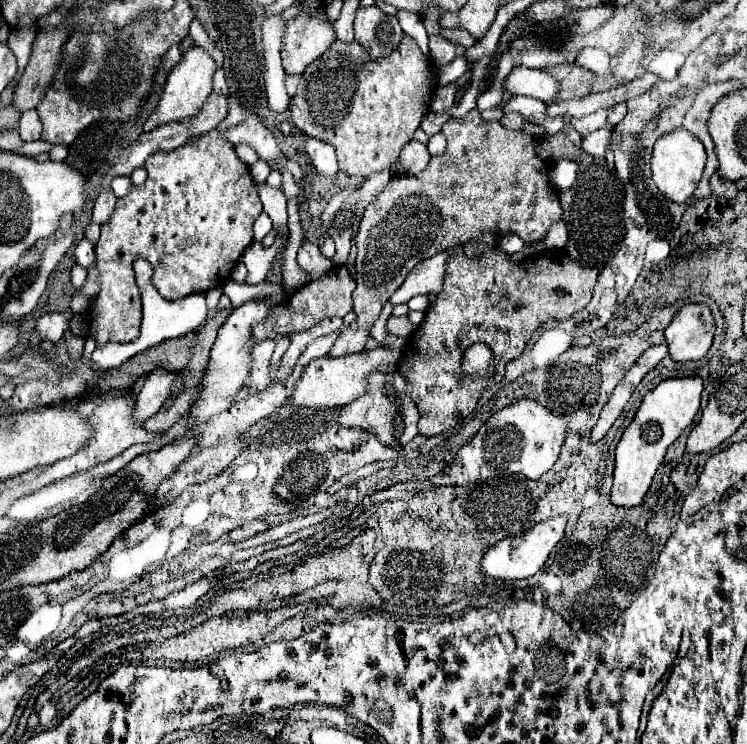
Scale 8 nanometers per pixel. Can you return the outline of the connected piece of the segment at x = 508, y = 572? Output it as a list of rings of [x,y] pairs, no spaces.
[[[553,517],[549,521],[537,523],[535,527],[531,527],[529,531],[525,531],[521,535],[507,537],[507,539],[495,543],[493,547],[487,549],[487,553],[481,559],[481,567],[479,567],[481,573],[487,577],[493,577],[493,579],[503,579],[503,581],[533,577],[543,567],[543,563],[547,561],[553,547],[561,541],[563,531],[565,531],[565,521],[567,521],[565,517]]]

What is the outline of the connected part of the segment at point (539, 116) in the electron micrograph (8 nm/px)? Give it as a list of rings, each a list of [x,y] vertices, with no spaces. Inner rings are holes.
[[[525,95],[511,97],[511,99],[507,101],[507,105],[503,107],[503,111],[517,111],[517,113],[521,113],[525,119],[529,119],[529,121],[545,127],[545,133],[547,133],[547,135],[559,133],[563,127],[555,127],[555,121],[545,115],[545,109],[547,109],[545,103],[539,103],[537,99],[531,99],[531,97],[525,97]]]

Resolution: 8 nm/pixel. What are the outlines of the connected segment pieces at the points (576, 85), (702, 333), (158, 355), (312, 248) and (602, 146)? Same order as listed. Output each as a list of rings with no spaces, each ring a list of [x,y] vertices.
[[[555,65],[555,67],[545,67],[543,71],[551,73],[559,81],[559,95],[555,97],[557,103],[565,99],[579,99],[585,97],[591,91],[591,79],[593,73],[585,67],[579,65]]]
[[[703,303],[683,305],[665,329],[669,353],[675,361],[687,363],[703,359],[711,347],[715,321],[711,309]]]
[[[191,331],[183,337],[165,339],[163,343],[131,357],[119,369],[111,369],[111,373],[101,381],[101,385],[105,389],[107,387],[111,387],[111,389],[129,387],[139,375],[149,375],[157,367],[163,367],[169,371],[171,369],[181,371],[191,359],[191,349],[193,349],[197,337],[199,337],[199,333]]]
[[[303,243],[301,245],[301,249],[297,253],[297,265],[307,273],[309,281],[319,279],[321,275],[325,275],[333,267],[331,259],[321,255],[321,251],[315,243]]]
[[[601,127],[597,131],[593,131],[589,137],[585,137],[581,141],[581,151],[593,155],[593,157],[603,157],[607,147],[609,147],[609,141],[611,141],[611,133],[613,129],[611,127]]]

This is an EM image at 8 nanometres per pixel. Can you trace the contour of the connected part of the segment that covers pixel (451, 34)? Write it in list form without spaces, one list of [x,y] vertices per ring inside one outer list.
[[[442,29],[440,35],[454,44],[465,48],[475,45],[477,39],[473,38],[465,29]]]

